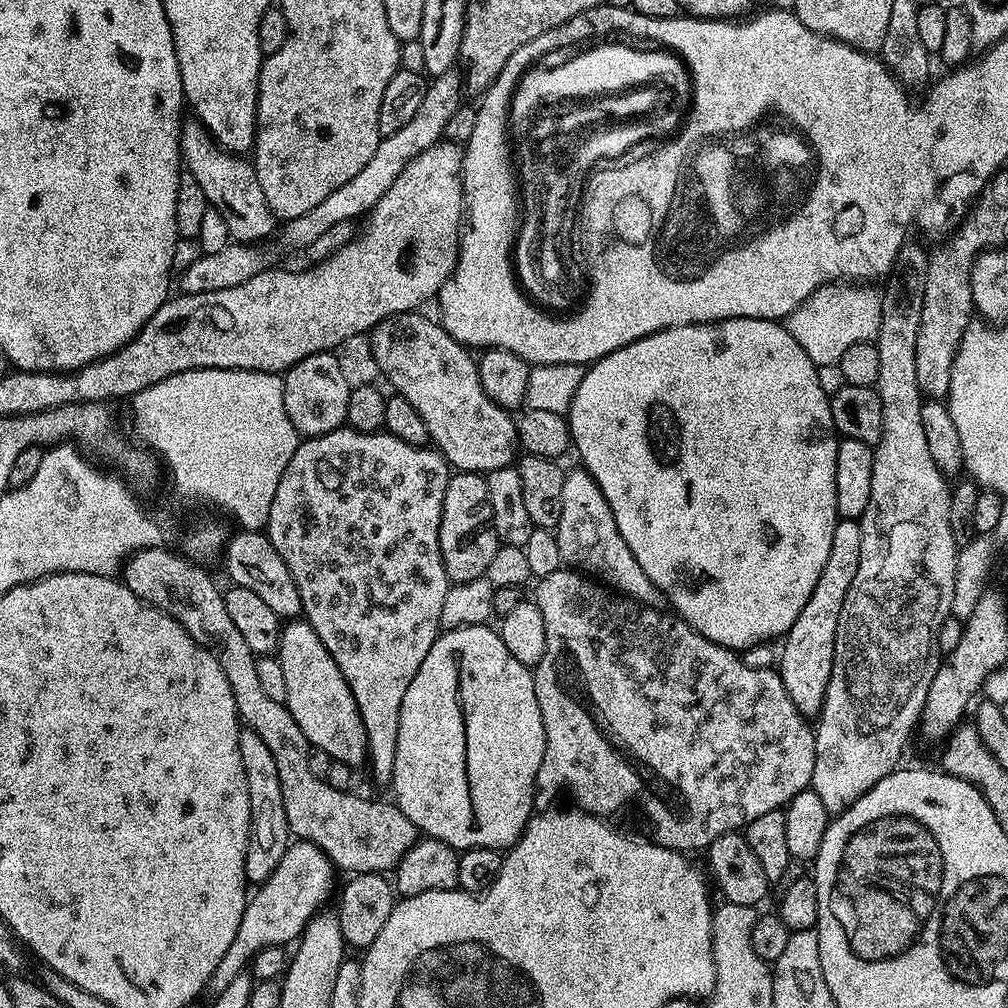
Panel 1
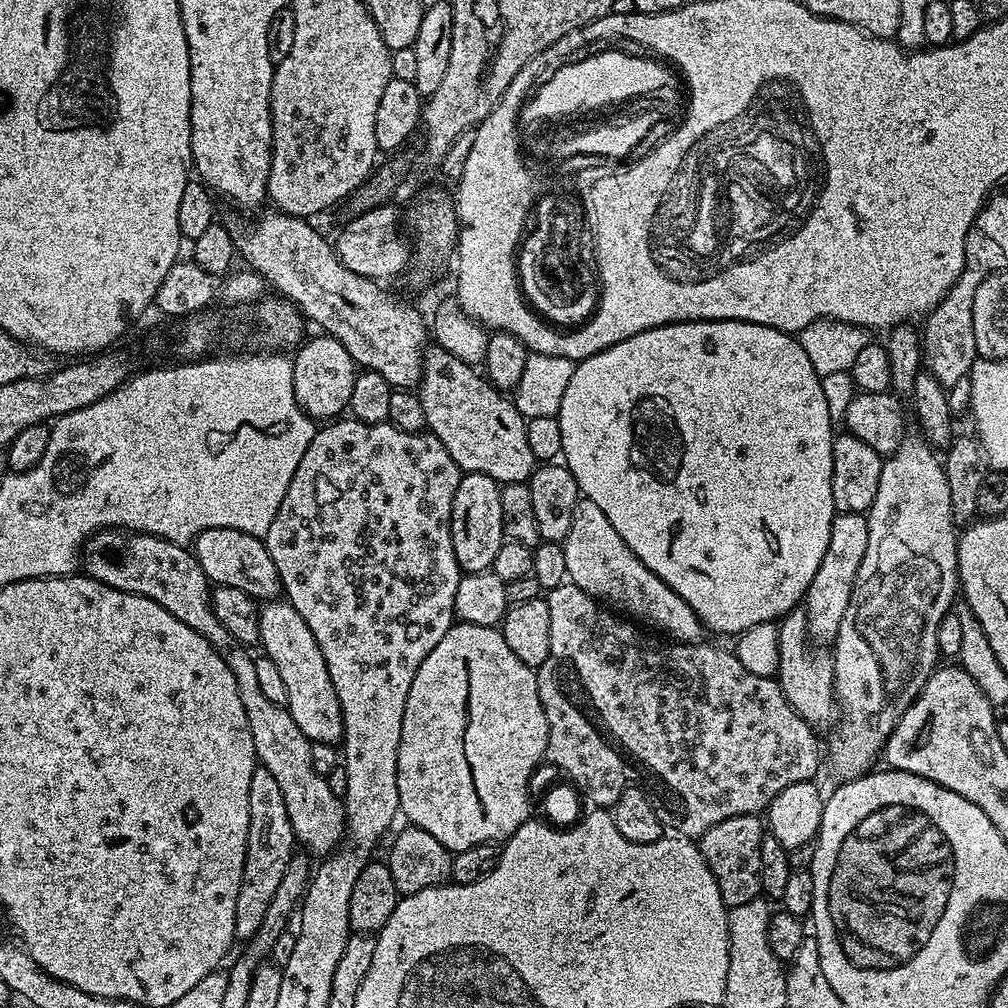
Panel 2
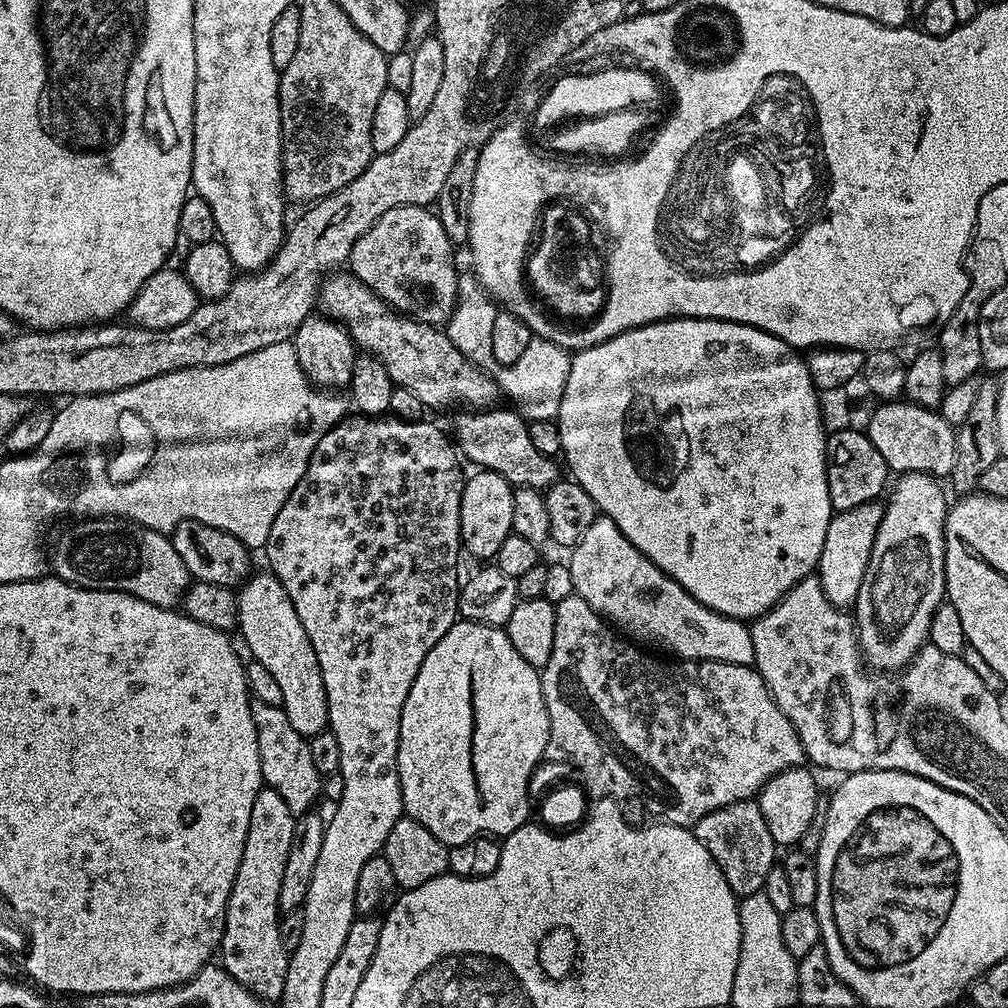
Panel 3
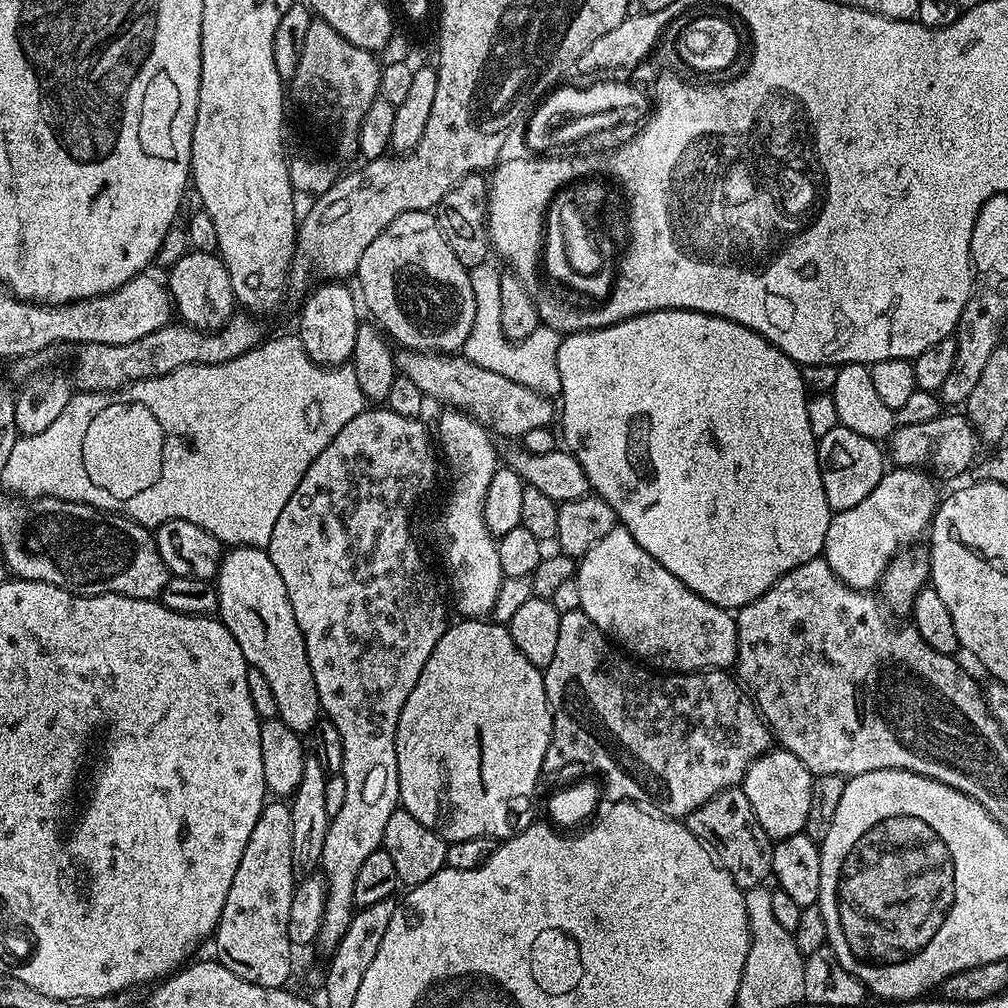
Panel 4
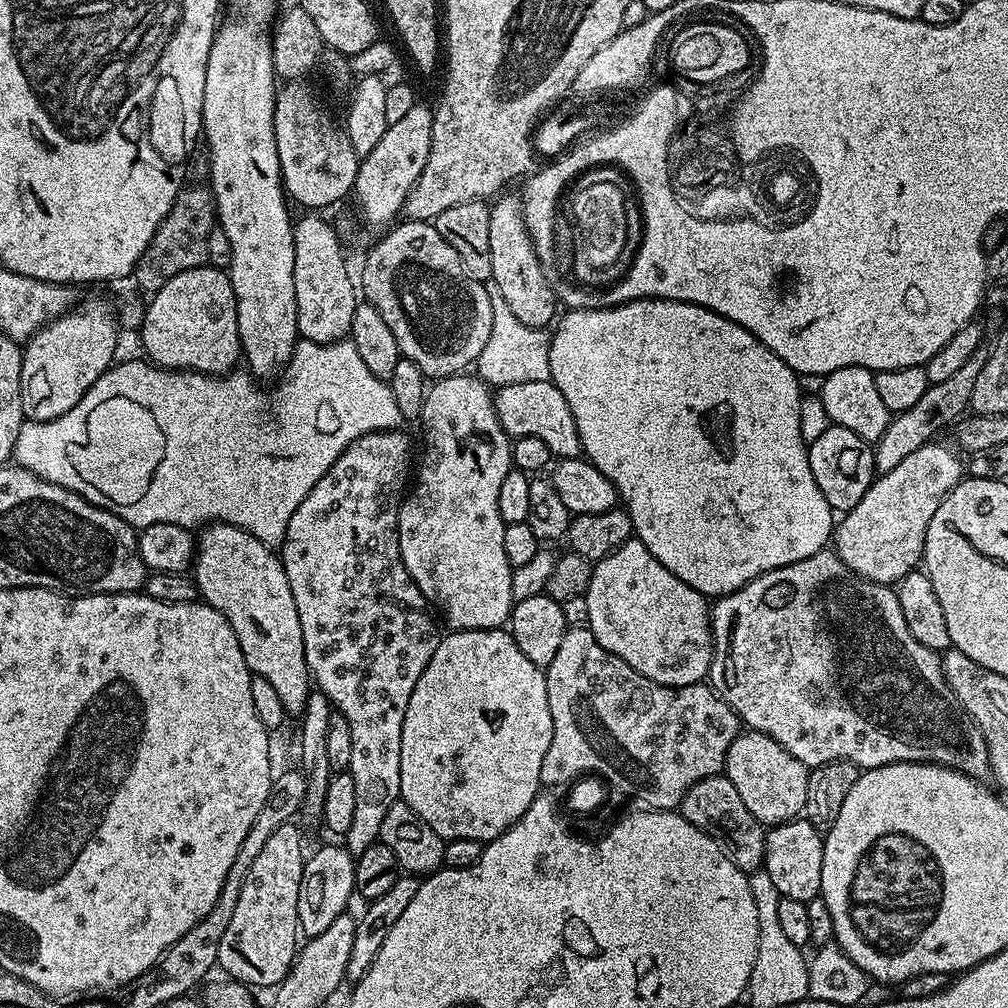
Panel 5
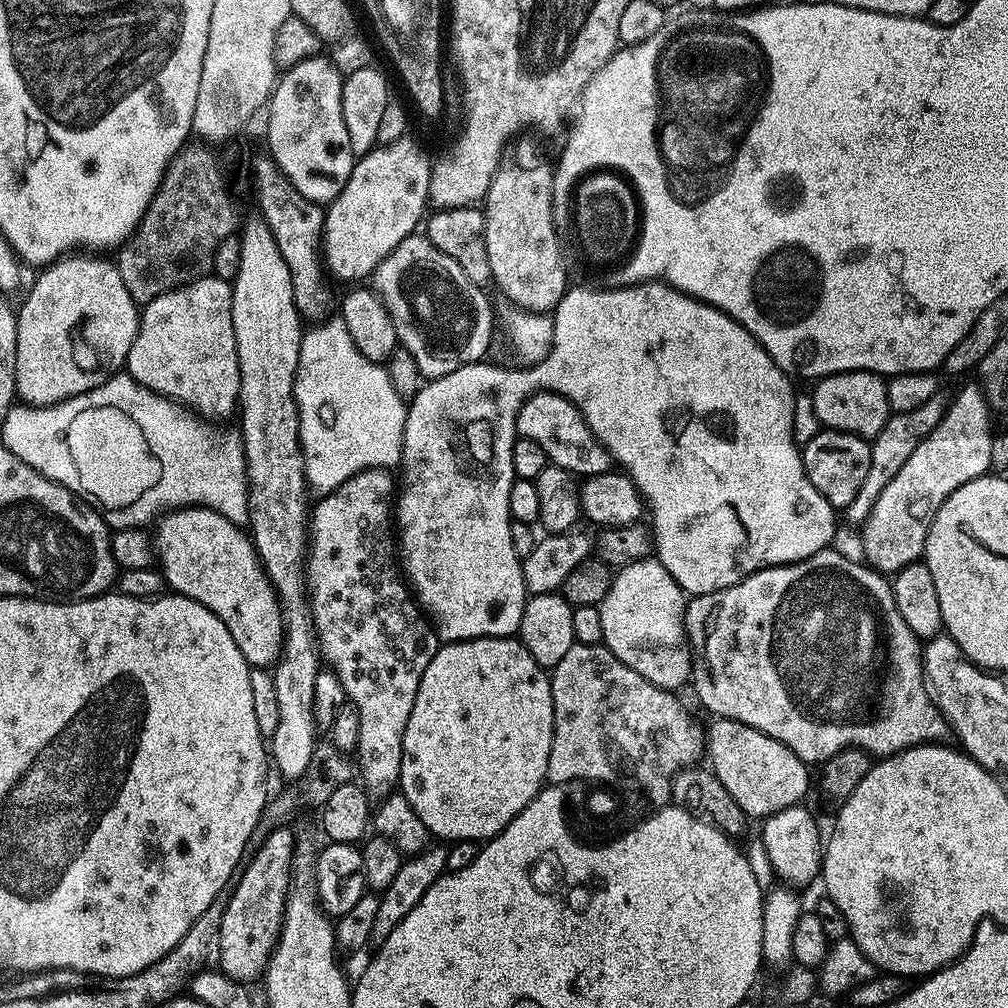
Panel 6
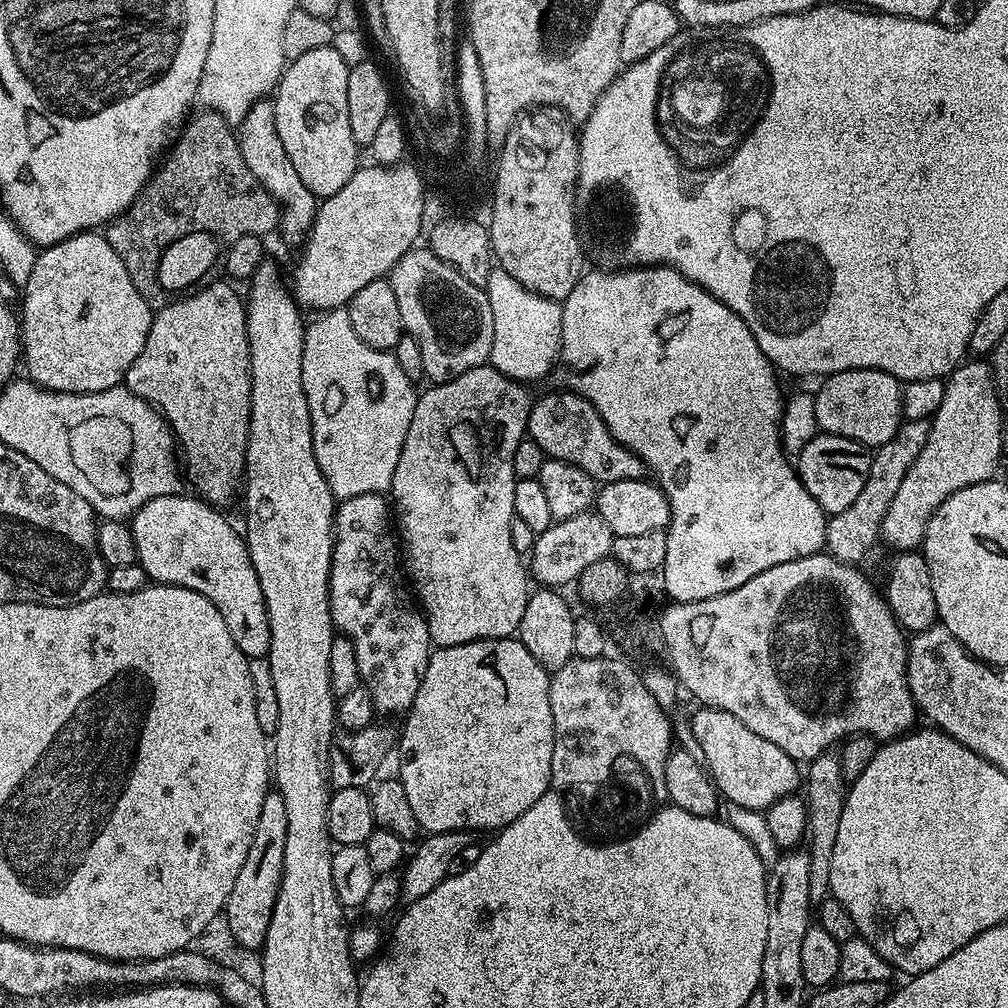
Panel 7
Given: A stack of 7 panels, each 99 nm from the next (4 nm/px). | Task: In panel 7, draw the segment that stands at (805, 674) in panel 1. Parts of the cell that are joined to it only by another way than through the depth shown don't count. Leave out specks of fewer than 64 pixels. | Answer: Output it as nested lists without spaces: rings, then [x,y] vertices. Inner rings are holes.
[[[968,358],[955,368],[947,377],[944,385],[942,404],[931,417],[928,429],[928,441],[922,446],[922,454],[914,458],[914,466],[906,470],[906,478],[902,478],[902,486],[898,486],[898,494],[894,494],[894,502],[886,510],[886,518],[880,527],[880,540],[896,548],[897,553],[916,550],[924,543],[924,531],[930,518],[958,490],[966,486],[981,484],[997,475],[996,467],[1002,459],[1002,426],[1006,422],[1005,413],[1000,407],[1000,399],[996,393],[996,383],[992,377],[992,365],[980,358]]]

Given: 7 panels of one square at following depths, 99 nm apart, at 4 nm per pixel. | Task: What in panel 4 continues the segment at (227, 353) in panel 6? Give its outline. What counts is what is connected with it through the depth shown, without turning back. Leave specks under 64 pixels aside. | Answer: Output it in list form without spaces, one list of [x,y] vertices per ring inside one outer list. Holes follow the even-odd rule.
[[[189,250],[176,264],[171,265],[169,276],[166,276],[168,295],[171,296],[174,312],[183,323],[191,328],[198,328],[202,332],[214,332],[221,328],[234,314],[234,297],[230,286],[230,274],[226,270],[223,260],[216,252],[198,252]]]

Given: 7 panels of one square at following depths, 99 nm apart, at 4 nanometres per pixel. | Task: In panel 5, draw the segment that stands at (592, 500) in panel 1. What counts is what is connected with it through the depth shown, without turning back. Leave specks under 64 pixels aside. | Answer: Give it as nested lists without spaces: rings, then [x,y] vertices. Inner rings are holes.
[[[641,540],[626,541],[606,558],[595,561],[590,574],[590,586],[584,591],[586,607],[590,609],[587,628],[603,649],[617,654],[627,665],[659,685],[681,688],[701,683],[712,667],[712,618],[709,601],[698,590],[682,582],[666,570]]]

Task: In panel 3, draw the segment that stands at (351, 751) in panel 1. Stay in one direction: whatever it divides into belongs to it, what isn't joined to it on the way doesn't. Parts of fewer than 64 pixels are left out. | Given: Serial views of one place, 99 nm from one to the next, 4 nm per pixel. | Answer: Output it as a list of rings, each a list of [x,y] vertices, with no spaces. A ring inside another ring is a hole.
[[[257,571],[249,575],[238,592],[240,602],[240,623],[238,632],[244,635],[244,640],[248,643],[251,659],[257,660],[270,674],[274,674],[274,680],[278,686],[282,686],[282,707],[286,718],[290,718],[290,724],[294,730],[305,734],[315,734],[323,732],[328,728],[328,698],[326,696],[326,686],[322,682],[322,670],[318,666],[318,658],[314,654],[314,646],[298,618],[298,610],[294,610],[294,602],[286,594],[282,582],[271,571]]]

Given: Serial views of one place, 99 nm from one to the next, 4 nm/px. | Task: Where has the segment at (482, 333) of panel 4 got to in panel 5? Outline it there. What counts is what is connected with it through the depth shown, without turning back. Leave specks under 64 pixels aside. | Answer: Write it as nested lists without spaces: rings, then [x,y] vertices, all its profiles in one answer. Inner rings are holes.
[[[493,283],[487,285],[490,294],[490,338],[486,338],[486,346],[482,346],[482,354],[478,354],[474,365],[475,375],[493,389],[510,386],[518,382],[546,382],[551,380],[549,333],[542,328],[525,326],[514,318],[510,306],[506,306],[506,298],[502,298],[502,290]]]

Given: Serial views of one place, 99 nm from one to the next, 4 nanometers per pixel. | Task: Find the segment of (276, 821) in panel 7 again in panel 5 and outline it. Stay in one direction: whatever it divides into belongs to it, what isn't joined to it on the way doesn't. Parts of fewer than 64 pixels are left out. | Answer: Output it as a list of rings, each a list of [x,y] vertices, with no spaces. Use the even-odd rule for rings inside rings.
[[[295,823],[278,826],[274,834],[262,846],[242,890],[238,894],[238,906],[226,934],[222,934],[222,946],[218,946],[218,964],[225,968],[231,979],[247,984],[253,989],[275,989],[286,978],[297,956],[298,885],[302,882],[302,870],[306,859],[304,844]]]

